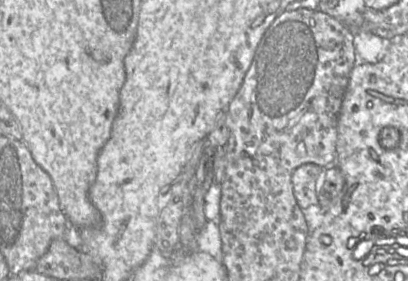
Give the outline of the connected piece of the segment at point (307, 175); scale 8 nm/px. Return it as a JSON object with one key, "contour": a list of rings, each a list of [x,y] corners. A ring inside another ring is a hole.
{"contour":[[[307,163],[296,168],[292,174],[294,197],[303,211],[318,205],[318,186],[323,170],[315,164]]]}

